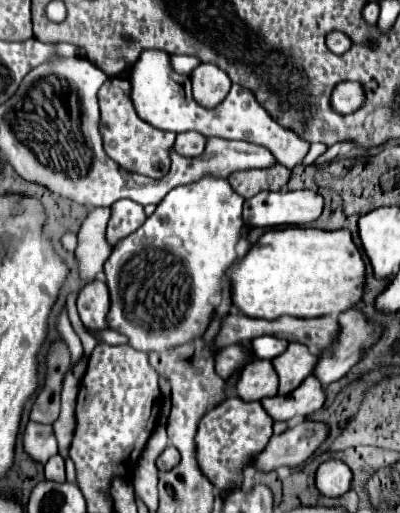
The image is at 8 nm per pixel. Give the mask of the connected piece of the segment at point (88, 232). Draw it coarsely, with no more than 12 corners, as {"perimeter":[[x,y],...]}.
{"perimeter":[[93,209],[81,225],[79,277],[103,273],[111,255],[105,227],[111,209]]}

